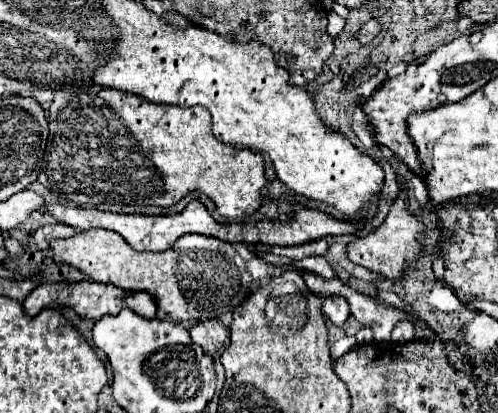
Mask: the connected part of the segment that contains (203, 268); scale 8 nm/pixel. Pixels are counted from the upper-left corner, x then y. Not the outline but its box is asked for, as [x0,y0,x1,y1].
[50,228,288,322]

